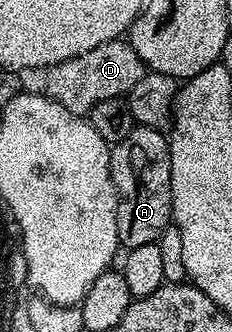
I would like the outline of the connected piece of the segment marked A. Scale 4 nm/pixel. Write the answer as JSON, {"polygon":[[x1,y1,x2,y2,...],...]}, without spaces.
{"polygon":[[135,125,109,152,111,181,117,190,117,242,128,249,156,243,171,225,171,157,169,140,160,130]]}

